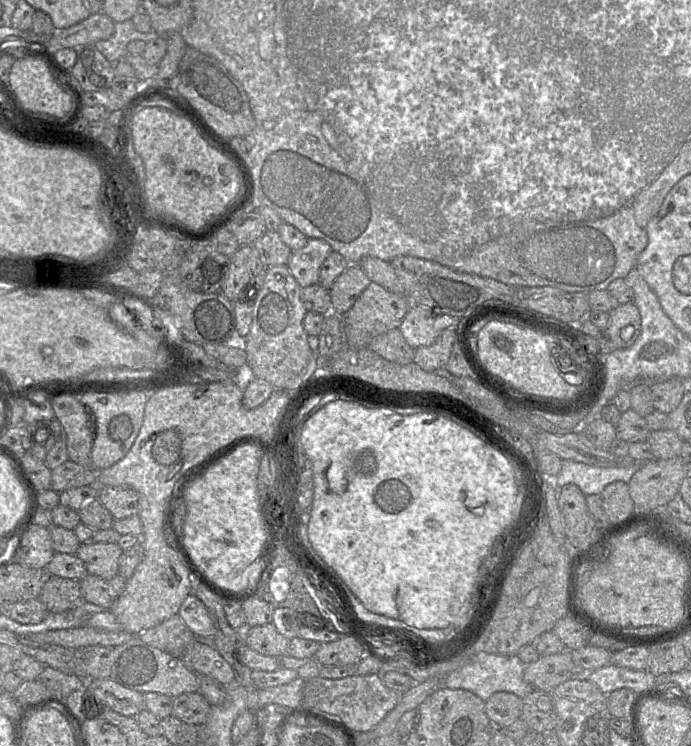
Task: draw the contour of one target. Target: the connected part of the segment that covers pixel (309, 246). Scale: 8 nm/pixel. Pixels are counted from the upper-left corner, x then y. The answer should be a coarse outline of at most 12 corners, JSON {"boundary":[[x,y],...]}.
{"boundary":[[309,238],[292,251],[287,267],[301,288],[319,283],[331,251]]}

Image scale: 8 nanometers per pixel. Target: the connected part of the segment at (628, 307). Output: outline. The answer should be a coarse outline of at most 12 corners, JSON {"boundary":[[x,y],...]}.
{"boundary":[[634,303],[610,312],[605,330],[614,349],[632,346],[641,334]]}

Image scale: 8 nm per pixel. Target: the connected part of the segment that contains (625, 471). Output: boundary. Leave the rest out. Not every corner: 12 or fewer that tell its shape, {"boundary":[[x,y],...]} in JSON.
{"boundary":[[563,460],[557,488],[575,484],[600,495],[614,481],[628,484],[636,461],[604,467]]}

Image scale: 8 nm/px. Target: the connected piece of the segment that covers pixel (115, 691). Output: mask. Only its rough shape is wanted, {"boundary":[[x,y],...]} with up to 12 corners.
{"boundary":[[111,679],[87,688],[118,714],[136,717],[144,695]]}

